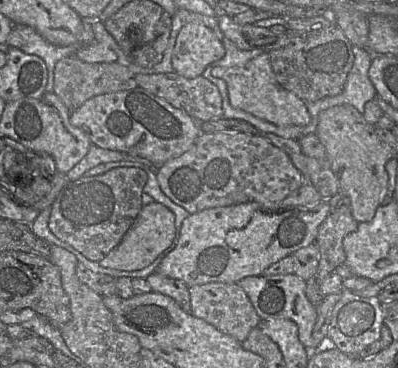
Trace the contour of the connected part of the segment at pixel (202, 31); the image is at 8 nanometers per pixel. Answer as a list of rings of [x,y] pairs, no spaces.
[[[189,22],[177,35],[172,67],[181,76],[195,78],[224,55],[223,43],[210,28],[198,22]]]

